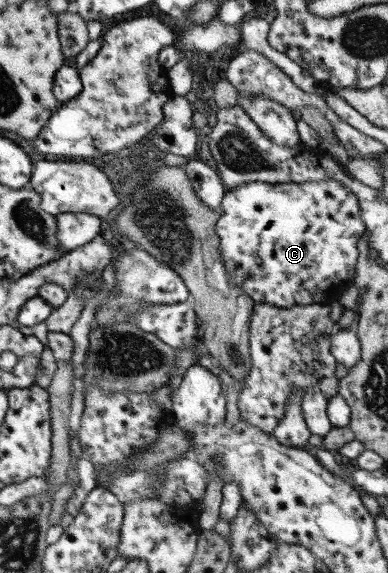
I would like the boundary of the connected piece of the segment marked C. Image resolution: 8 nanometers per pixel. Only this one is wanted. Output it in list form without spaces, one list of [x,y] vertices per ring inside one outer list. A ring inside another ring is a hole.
[[[339,181],[301,184],[248,182],[224,192],[220,212],[214,226],[219,239],[220,260],[232,283],[253,303],[266,303],[280,309],[312,303],[328,305],[337,301],[351,284],[357,257],[356,242],[363,235],[365,225],[354,193]]]

